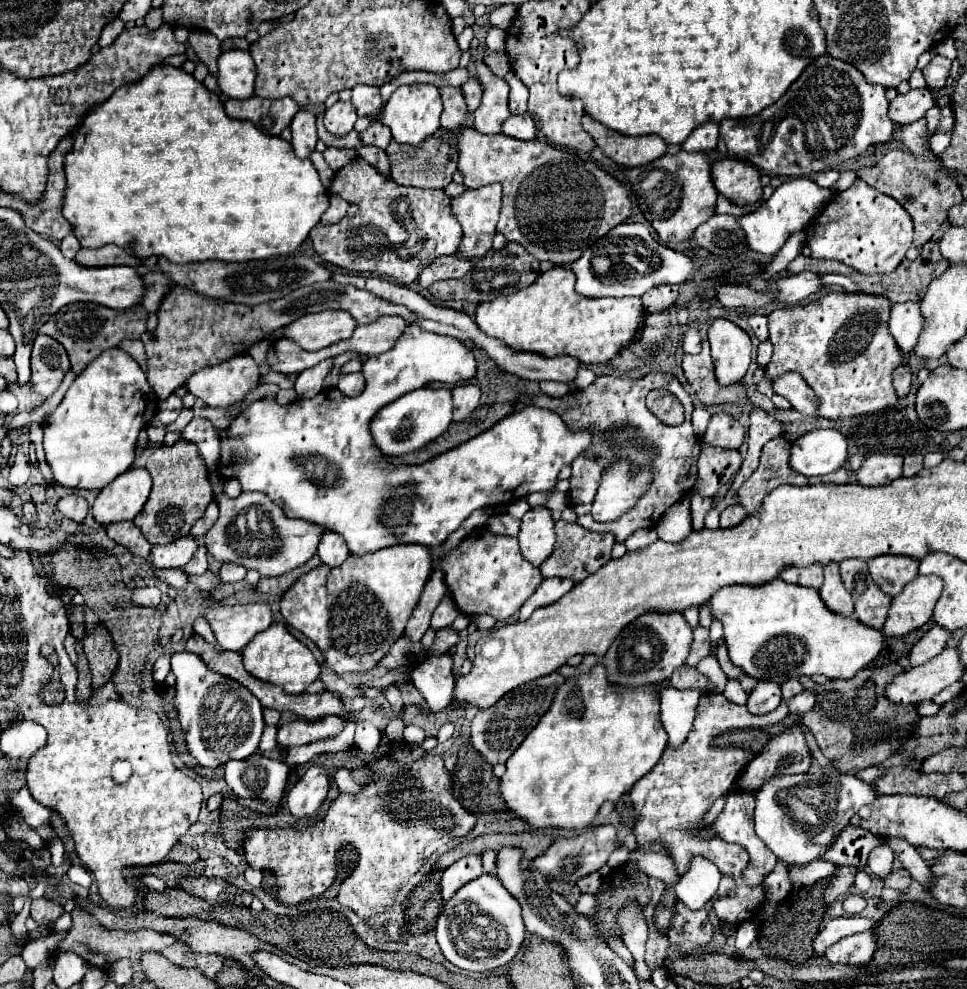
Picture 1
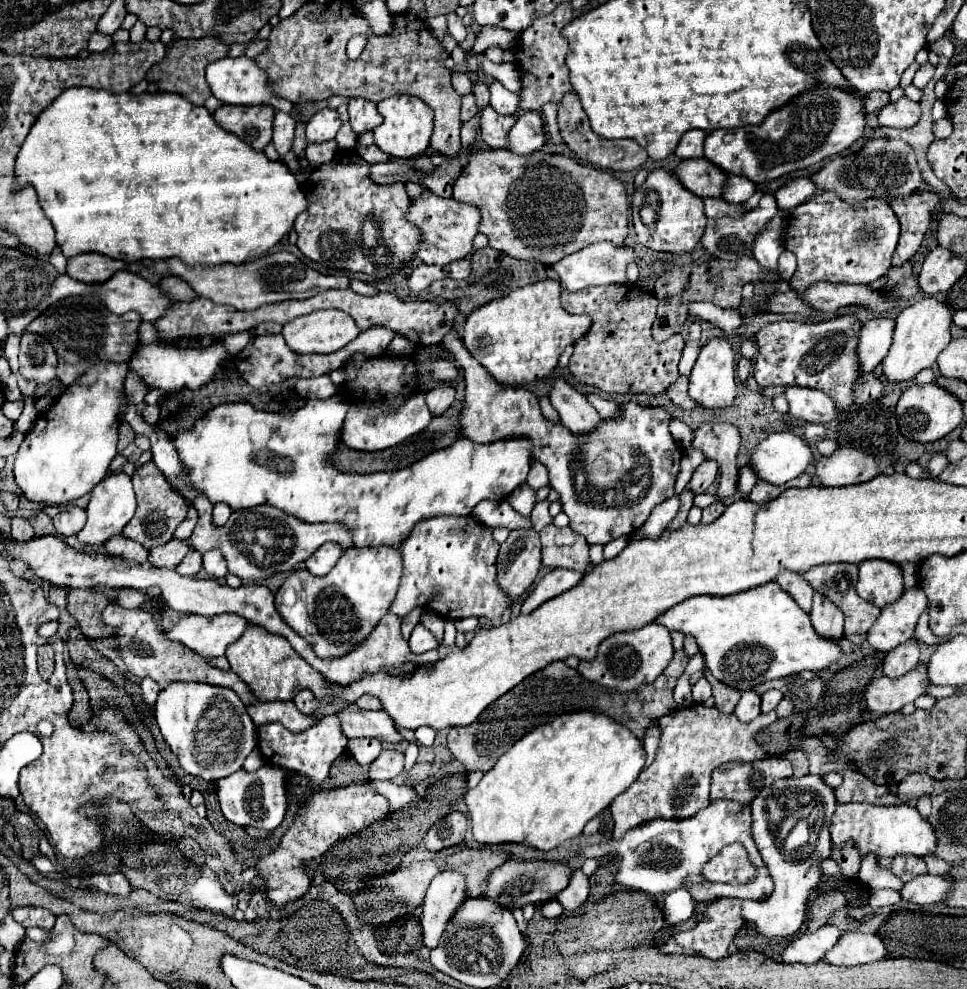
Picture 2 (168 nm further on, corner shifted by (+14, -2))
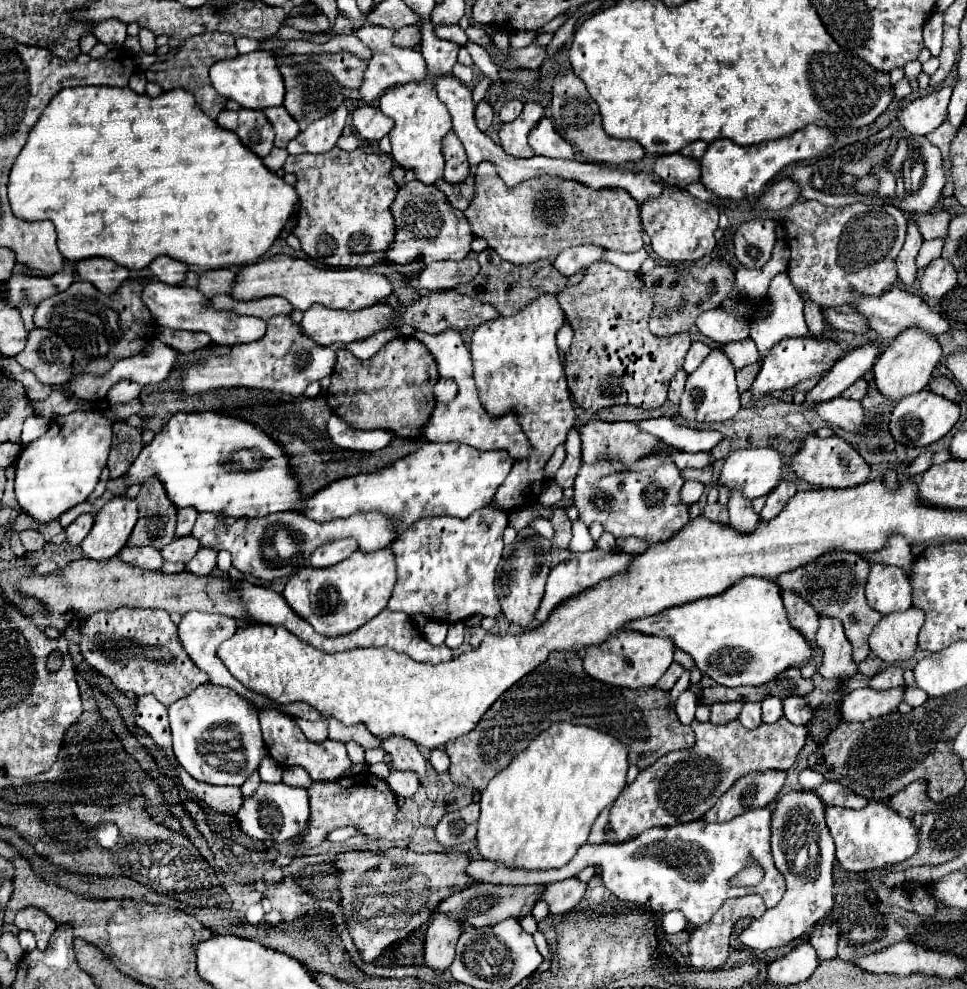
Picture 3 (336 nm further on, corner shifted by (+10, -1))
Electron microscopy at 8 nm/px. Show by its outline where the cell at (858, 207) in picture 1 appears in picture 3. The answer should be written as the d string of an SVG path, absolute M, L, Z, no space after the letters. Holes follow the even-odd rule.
M797 200L785 210L783 216L785 240L791 250L789 258L789 278L803 300L811 300L819 306L843 306L851 304L857 296L879 296L889 290L897 280L895 260L907 236L907 214L895 206L867 206L867 204L849 204L841 208L823 206L815 200Z

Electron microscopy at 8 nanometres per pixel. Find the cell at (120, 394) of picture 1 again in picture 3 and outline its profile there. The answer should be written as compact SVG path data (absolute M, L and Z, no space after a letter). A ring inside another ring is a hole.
M99 410L53 418L47 434L25 446L15 474L15 498L35 522L57 520L69 508L87 500L99 482L111 448L111 422Z

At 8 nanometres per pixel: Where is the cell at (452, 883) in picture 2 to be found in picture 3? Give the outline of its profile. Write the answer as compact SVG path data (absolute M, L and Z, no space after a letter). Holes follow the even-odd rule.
M433 918L425 934L425 964L433 970L447 970L455 960L455 944L459 936L461 926L453 918Z

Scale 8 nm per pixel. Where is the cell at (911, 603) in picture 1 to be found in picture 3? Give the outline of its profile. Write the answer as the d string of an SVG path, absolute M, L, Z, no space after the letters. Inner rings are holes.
M909 608L883 616L869 636L871 652L887 664L909 660L917 650L917 634L923 626L925 612Z

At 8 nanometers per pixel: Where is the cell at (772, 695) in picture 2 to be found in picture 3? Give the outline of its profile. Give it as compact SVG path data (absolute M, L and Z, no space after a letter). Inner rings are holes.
M769 696L763 700L763 722L775 724L779 718L783 718L783 704L779 698Z

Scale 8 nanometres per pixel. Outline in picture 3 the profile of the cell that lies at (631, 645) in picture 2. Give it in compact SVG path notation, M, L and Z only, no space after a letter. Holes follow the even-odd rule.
M621 630L613 634L609 640L605 640L601 646L591 646L589 650L585 650L583 658L583 670L605 684L633 690L655 686L655 682L667 672L667 668L673 662L673 644L669 642L669 638L657 638L647 634L643 636L631 630Z

